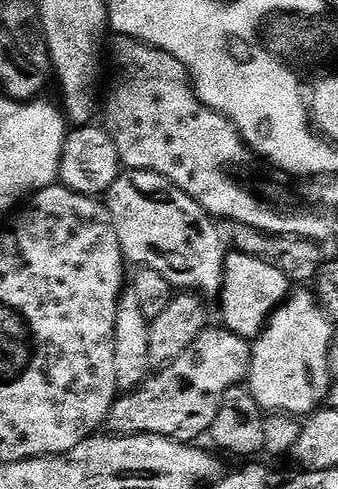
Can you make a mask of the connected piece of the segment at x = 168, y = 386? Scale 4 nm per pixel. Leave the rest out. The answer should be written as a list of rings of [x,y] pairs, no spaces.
[[[208,328],[177,356],[177,360],[167,363],[158,371],[159,375],[148,377],[142,386],[116,397],[111,405],[105,426],[113,434],[156,434],[165,438],[172,438],[178,442],[200,441],[199,437],[210,435],[213,420],[217,420],[217,408],[221,408],[223,394],[229,388],[240,385],[246,379],[251,367],[252,343],[248,339],[237,336],[232,330],[226,328]]]

